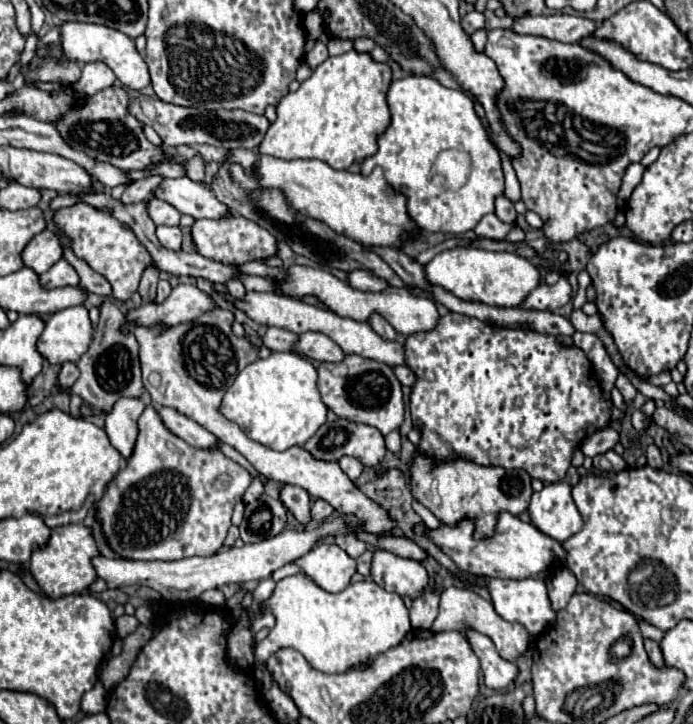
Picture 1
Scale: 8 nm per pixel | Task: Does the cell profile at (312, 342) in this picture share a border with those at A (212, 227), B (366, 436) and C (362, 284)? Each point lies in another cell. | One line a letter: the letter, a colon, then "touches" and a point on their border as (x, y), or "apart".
A: apart
B: apart
C: apart

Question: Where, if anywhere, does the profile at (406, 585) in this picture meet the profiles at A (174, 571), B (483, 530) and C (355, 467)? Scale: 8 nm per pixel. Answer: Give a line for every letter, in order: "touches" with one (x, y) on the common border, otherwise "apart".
A: touches (397, 554)
B: apart
C: apart

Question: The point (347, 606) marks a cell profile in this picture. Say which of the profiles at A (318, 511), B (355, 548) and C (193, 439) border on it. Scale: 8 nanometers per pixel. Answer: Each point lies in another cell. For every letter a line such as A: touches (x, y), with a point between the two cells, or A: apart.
A: apart
B: apart
C: apart

